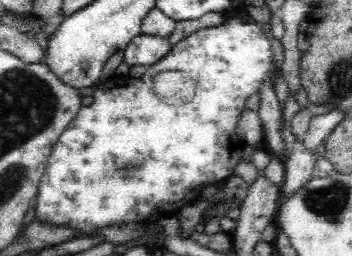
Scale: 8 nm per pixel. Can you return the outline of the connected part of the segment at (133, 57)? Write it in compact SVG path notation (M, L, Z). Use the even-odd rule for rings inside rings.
M142 34L135 36L125 48L123 69L135 64L142 64L146 68L158 63L164 54L170 50L171 43L166 36L157 34Z

